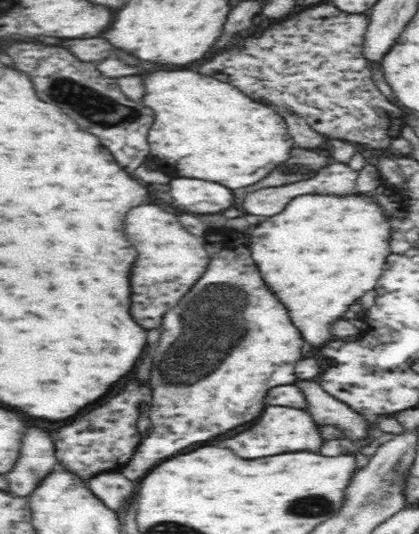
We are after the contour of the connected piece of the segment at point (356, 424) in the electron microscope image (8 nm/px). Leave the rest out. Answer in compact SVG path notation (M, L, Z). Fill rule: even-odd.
M297 380L295 384L305 394L307 410L311 410L309 414L315 418L317 424L337 424L345 432L344 438L349 440L363 440L372 434L379 434L369 426L363 415L329 396L317 382Z

